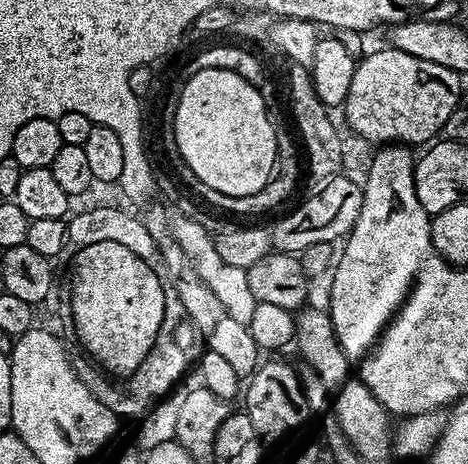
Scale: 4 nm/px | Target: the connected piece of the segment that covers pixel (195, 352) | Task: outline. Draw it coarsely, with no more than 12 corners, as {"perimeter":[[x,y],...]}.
{"perimeter":[[174,282],[164,322],[128,378],[140,402],[165,397],[206,346]]}

